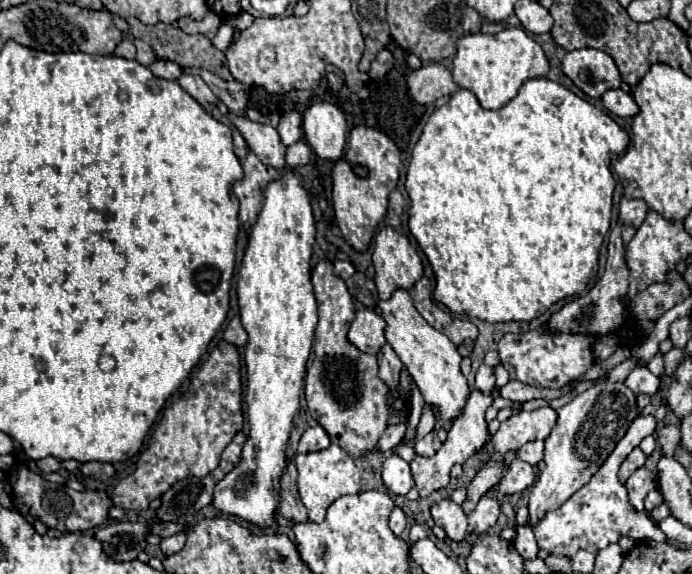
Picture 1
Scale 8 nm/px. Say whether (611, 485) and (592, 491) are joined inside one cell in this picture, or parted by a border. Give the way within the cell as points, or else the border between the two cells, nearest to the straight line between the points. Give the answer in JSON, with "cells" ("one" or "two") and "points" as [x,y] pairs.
{"cells":"one","points":[[600,487]]}

